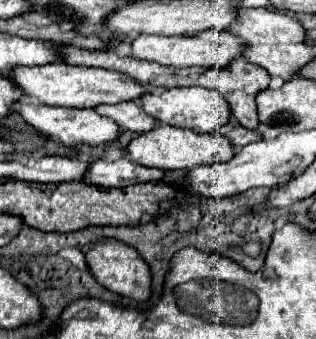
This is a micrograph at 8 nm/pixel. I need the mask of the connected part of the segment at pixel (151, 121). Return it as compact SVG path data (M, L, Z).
M124 101L120 105L100 105L96 107L100 115L114 119L122 131L134 133L148 133L156 127L156 119L144 113L140 101Z

